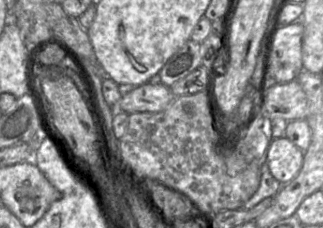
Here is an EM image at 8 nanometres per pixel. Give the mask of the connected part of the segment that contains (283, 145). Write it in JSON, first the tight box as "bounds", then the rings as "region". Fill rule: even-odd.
{"bounds":[266,137,304,185],"region":[[[286,137],[276,138],[269,146],[266,162],[273,177],[284,185],[301,170],[304,152]]]}

